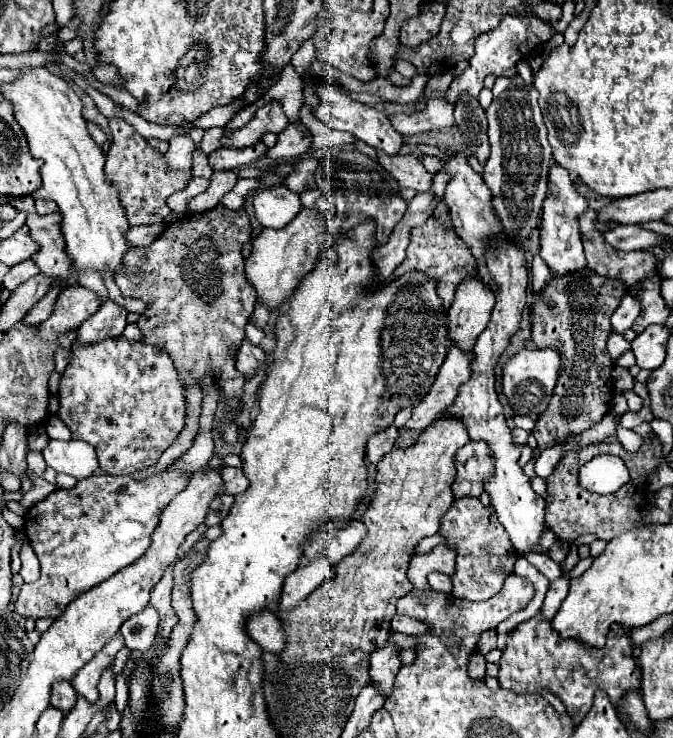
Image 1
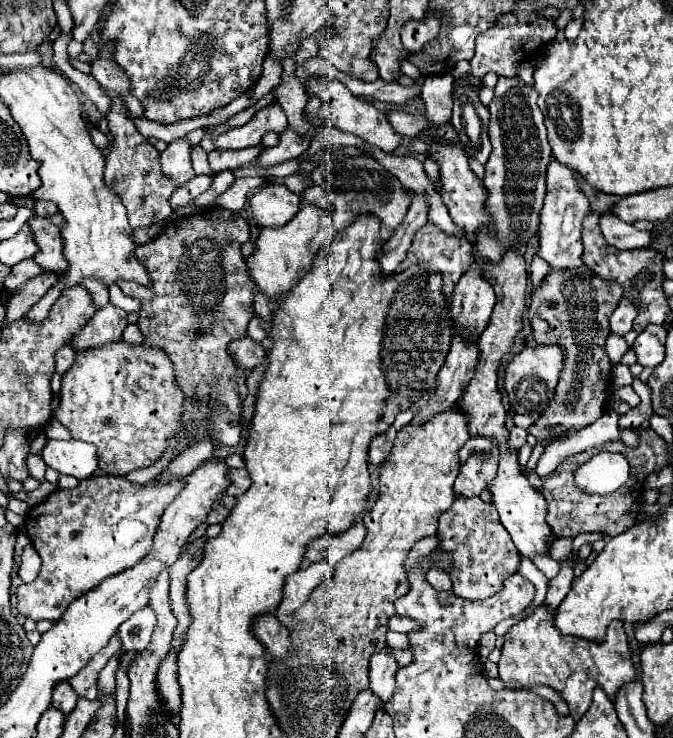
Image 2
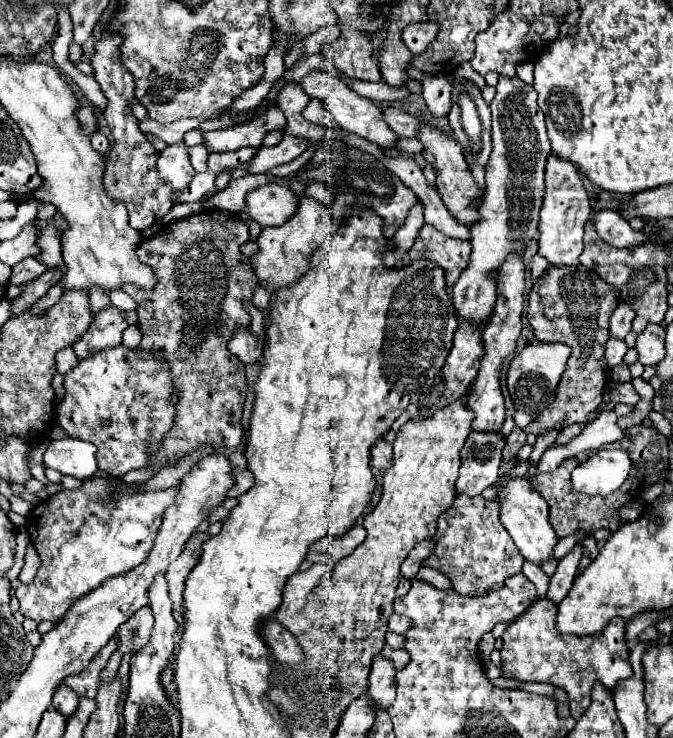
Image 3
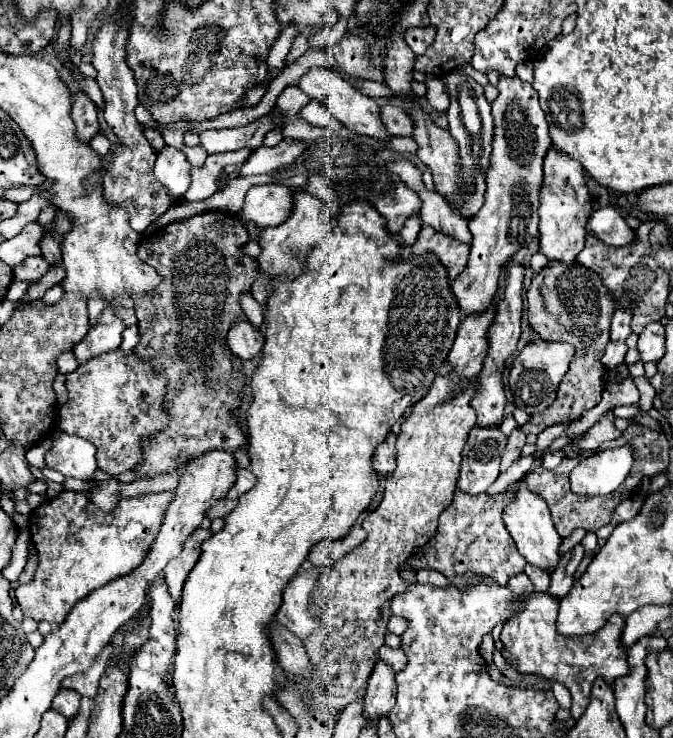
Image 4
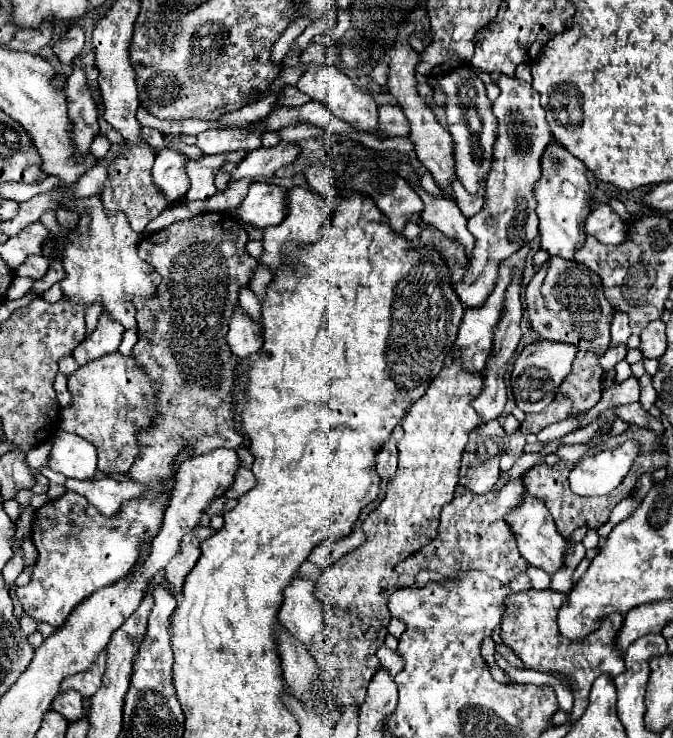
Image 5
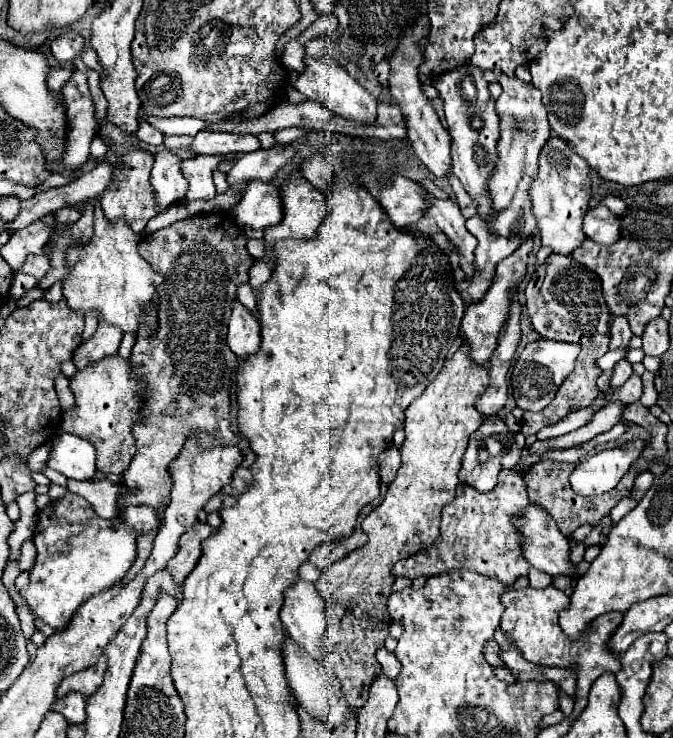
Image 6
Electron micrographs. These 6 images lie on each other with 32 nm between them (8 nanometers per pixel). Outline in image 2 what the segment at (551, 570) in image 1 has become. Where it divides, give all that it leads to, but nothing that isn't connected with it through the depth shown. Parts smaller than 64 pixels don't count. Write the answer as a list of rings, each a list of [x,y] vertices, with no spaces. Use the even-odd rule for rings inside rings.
[[[532,556],[530,558],[532,562],[534,562],[534,566],[538,568],[538,570],[542,570],[544,572],[544,576],[546,578],[554,578],[554,576],[558,576],[558,572],[560,572],[560,564],[556,562],[556,560],[552,560],[550,556]]]

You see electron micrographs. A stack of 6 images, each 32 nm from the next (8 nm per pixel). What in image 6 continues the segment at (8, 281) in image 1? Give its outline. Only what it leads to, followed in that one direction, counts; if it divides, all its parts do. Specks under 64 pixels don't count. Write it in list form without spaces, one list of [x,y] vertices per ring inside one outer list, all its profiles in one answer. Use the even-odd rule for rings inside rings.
[[[42,254],[42,256],[30,256],[30,258],[26,258],[26,262],[22,264],[20,272],[30,274],[36,280],[40,280],[48,272],[48,256]]]

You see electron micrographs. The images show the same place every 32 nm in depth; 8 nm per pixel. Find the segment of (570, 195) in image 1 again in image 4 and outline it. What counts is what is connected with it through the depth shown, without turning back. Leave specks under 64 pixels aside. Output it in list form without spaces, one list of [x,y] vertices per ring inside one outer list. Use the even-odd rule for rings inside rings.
[[[554,148],[548,150],[544,162],[544,186],[538,214],[540,214],[540,252],[548,260],[564,264],[576,262],[576,256],[584,248],[584,236],[586,236],[584,228],[592,214],[592,206],[582,166]]]

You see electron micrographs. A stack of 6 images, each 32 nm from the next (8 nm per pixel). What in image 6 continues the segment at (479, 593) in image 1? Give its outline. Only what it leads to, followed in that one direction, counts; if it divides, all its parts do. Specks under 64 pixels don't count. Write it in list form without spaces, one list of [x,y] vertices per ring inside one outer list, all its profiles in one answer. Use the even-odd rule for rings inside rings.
[[[512,470],[500,472],[500,482],[494,490],[478,494],[470,486],[458,486],[456,498],[442,510],[442,524],[438,540],[422,554],[412,556],[412,572],[402,568],[404,576],[416,578],[420,574],[448,574],[458,568],[478,570],[490,578],[498,578],[502,584],[512,586],[516,578],[526,576],[530,564],[520,550],[520,534],[514,530],[514,514],[528,504],[526,484],[522,474]]]

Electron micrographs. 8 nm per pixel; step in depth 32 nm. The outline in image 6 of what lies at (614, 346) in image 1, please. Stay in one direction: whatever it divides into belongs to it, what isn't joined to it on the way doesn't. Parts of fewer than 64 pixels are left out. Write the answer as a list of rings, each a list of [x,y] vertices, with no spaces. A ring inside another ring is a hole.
[[[618,348],[618,350],[608,350],[600,360],[598,360],[598,368],[602,370],[612,370],[614,364],[618,360],[622,360],[626,356],[626,348]]]

